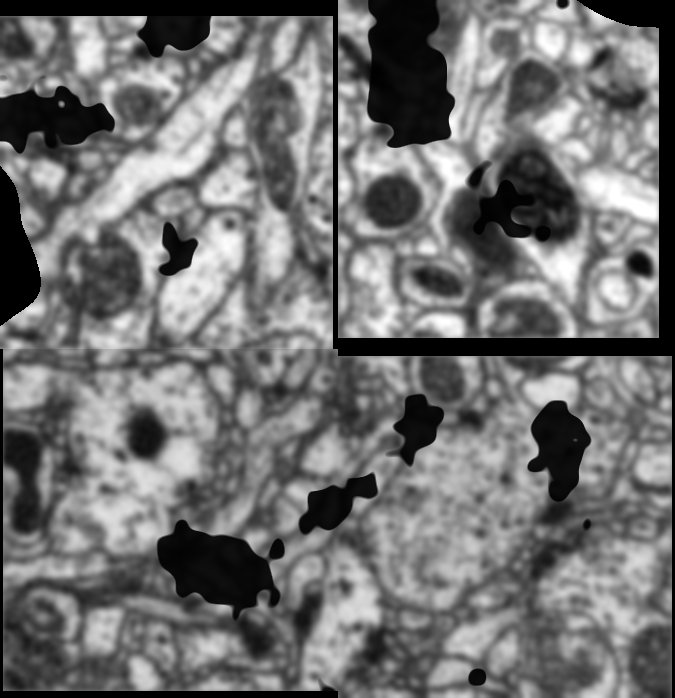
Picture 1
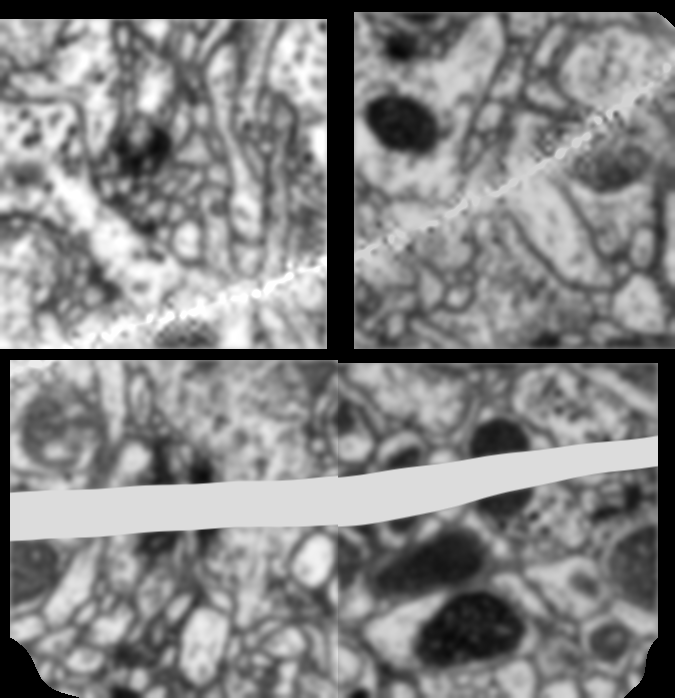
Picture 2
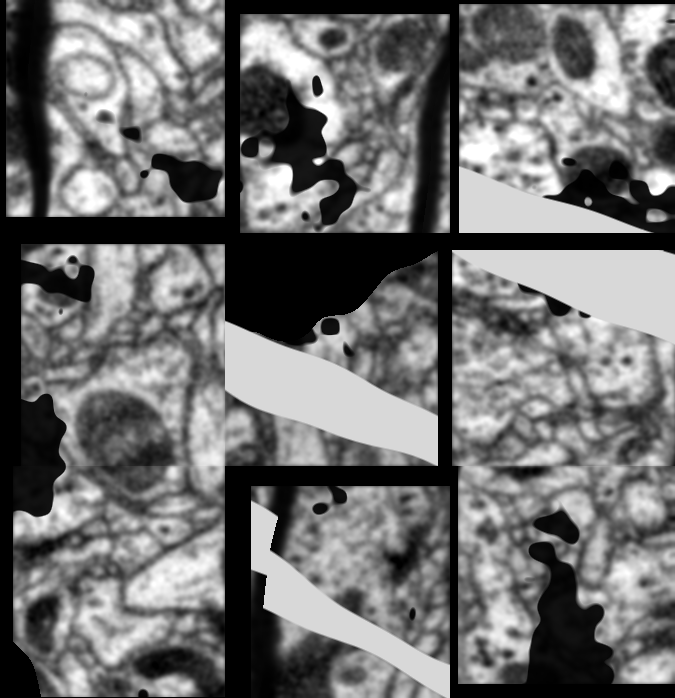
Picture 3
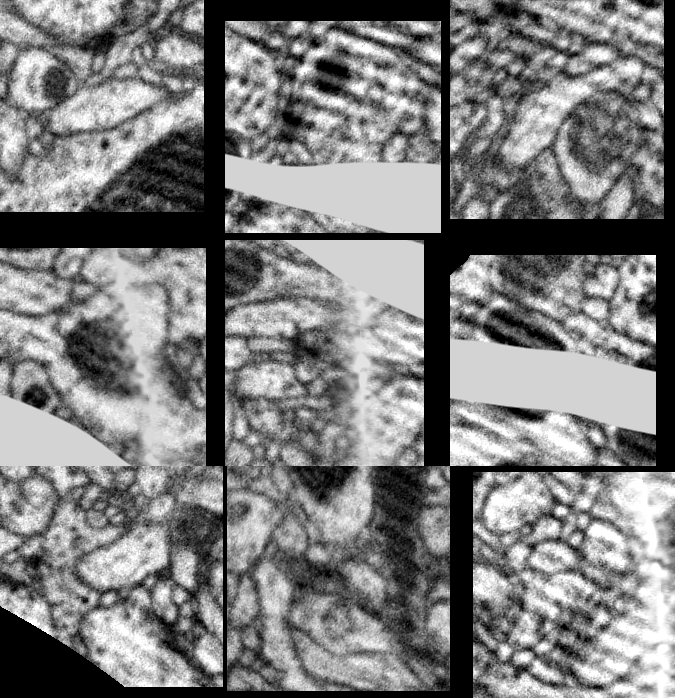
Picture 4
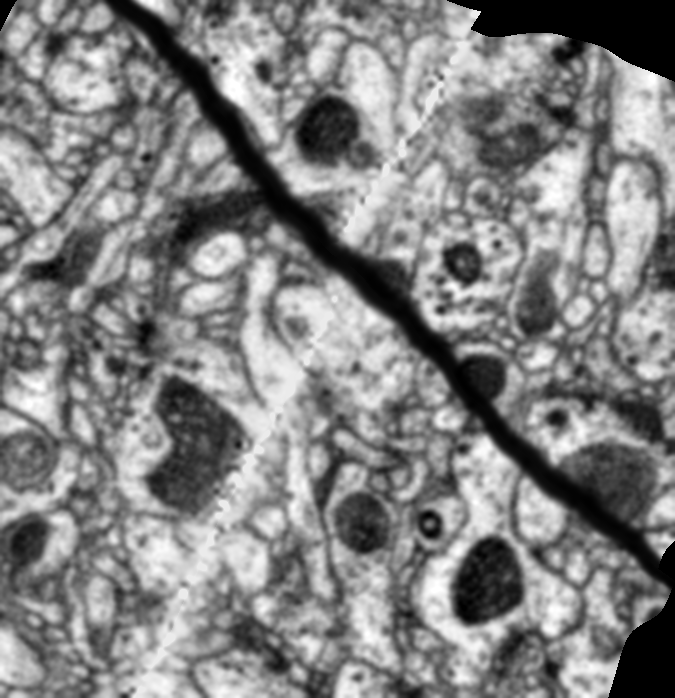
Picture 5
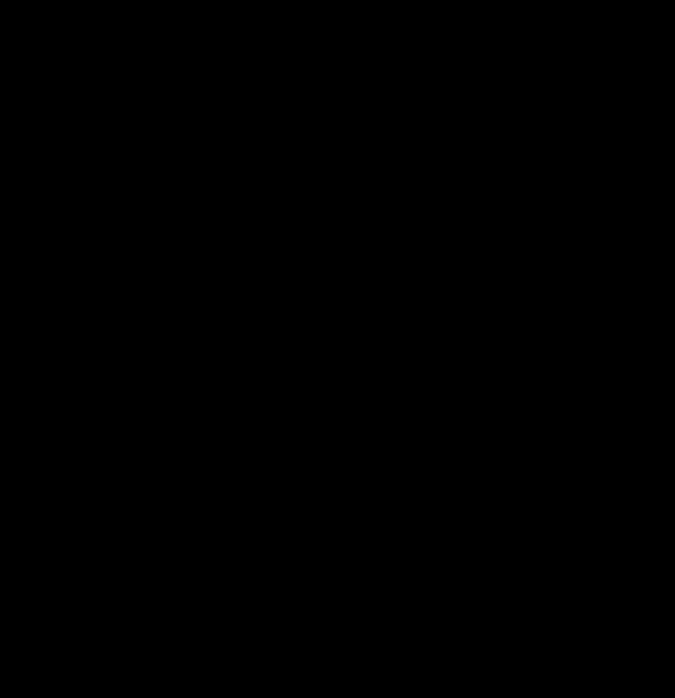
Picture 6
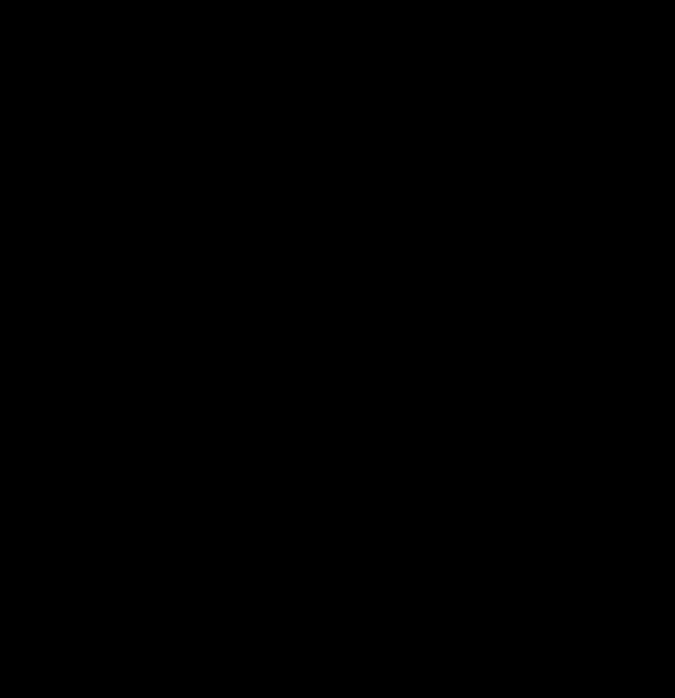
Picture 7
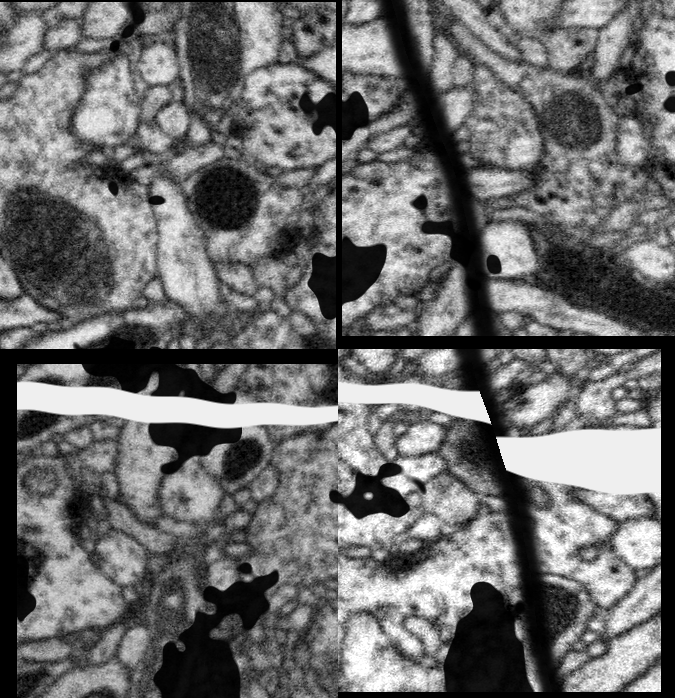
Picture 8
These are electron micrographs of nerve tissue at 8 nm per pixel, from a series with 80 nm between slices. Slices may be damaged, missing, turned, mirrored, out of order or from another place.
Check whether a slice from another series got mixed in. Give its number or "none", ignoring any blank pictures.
none

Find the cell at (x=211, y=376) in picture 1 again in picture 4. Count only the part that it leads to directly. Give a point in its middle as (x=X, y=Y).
(x=33, y=395)

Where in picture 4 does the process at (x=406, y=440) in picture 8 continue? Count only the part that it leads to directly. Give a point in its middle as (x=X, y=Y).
(x=231, y=354)

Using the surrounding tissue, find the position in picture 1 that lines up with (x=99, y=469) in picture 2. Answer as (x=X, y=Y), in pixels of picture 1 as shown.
(x=589, y=603)

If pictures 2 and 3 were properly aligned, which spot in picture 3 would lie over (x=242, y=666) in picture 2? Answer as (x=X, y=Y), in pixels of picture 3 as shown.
(x=212, y=137)

